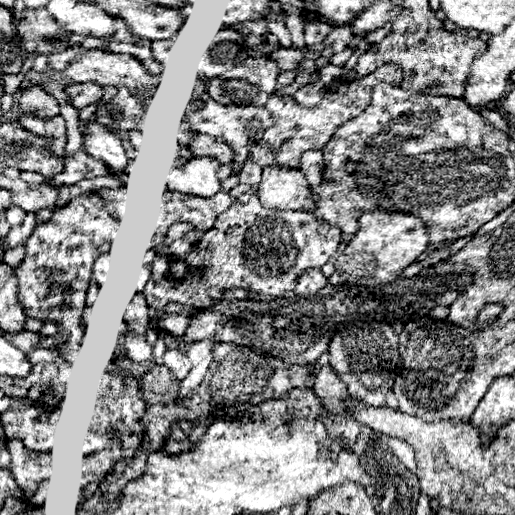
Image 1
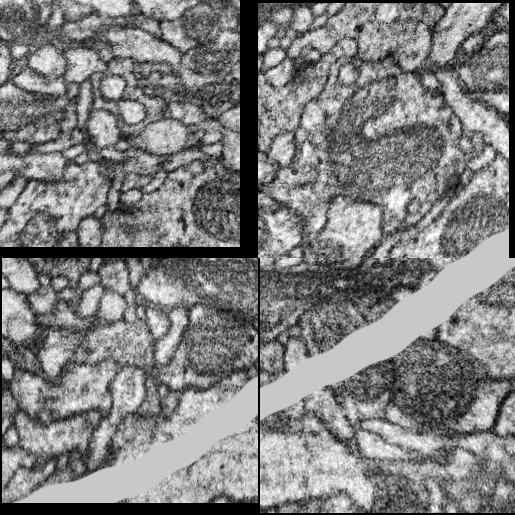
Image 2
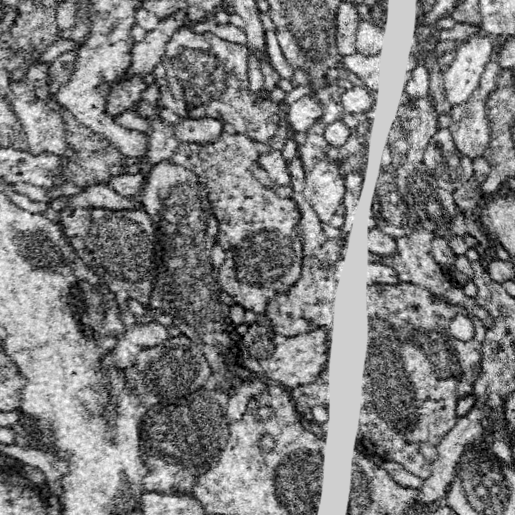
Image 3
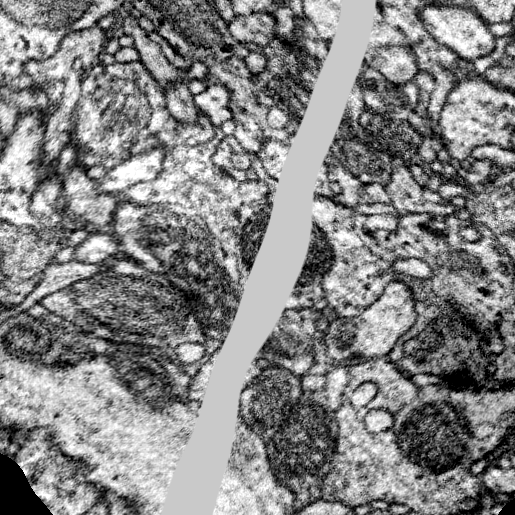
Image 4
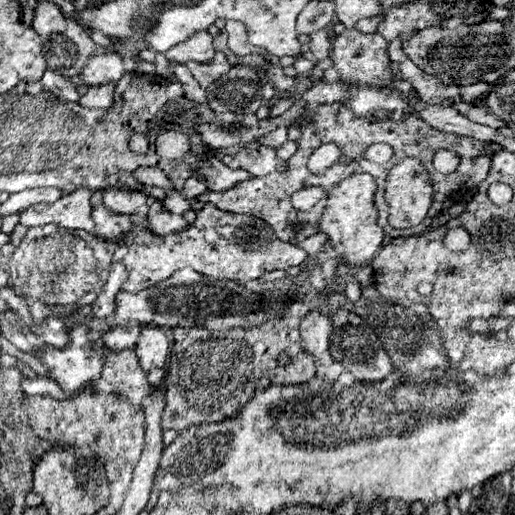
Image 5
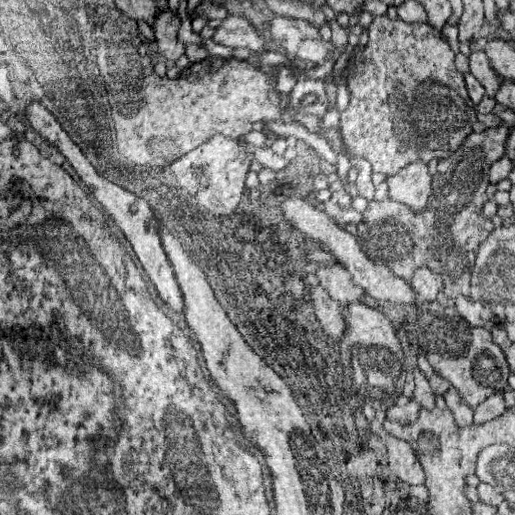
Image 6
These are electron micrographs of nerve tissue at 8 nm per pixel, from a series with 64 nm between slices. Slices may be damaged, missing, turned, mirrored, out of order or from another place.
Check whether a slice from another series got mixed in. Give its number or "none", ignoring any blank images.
6

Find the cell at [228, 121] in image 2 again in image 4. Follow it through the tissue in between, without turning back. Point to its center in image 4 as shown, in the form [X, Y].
[373, 194]

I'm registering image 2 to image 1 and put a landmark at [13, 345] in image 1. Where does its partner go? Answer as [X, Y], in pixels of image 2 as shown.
[17, 302]

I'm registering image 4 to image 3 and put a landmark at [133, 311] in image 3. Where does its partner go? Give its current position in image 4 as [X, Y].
[189, 356]

